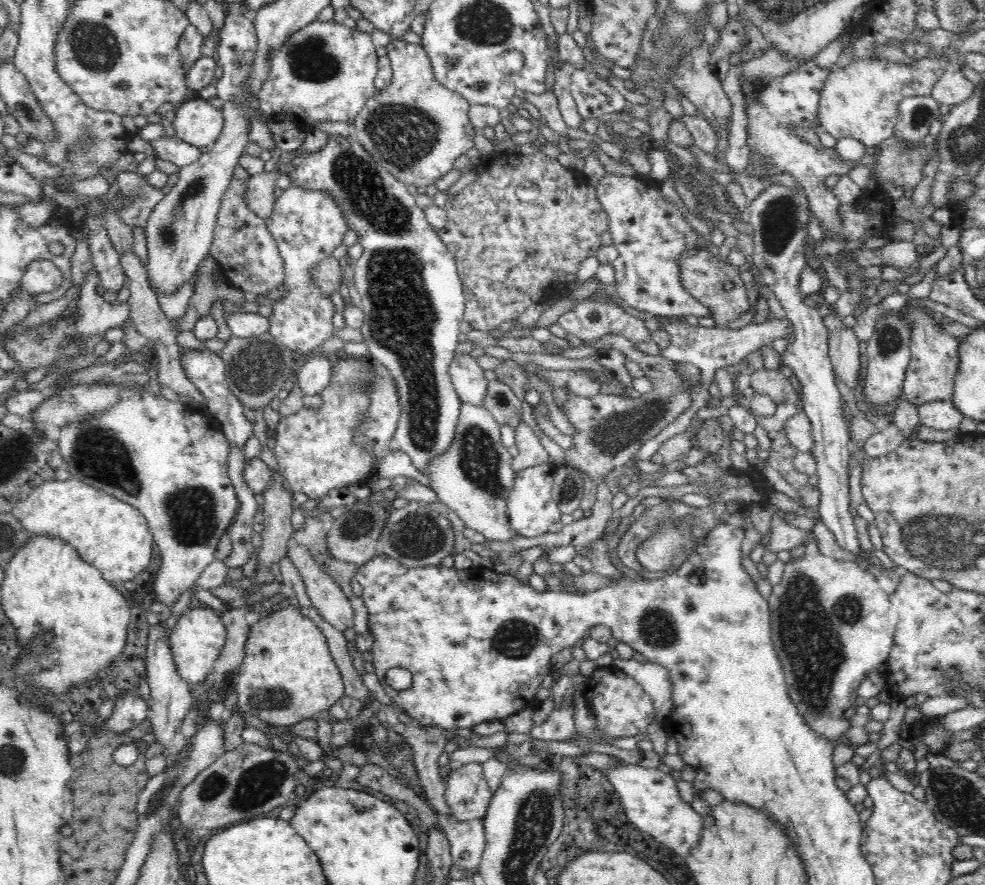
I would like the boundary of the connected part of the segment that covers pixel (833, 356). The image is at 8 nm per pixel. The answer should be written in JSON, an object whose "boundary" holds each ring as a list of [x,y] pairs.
{"boundary":[[[838,313],[823,315],[824,324],[828,329],[829,358],[835,375],[850,389],[860,388],[860,352],[855,331],[842,323],[843,318]]]}

